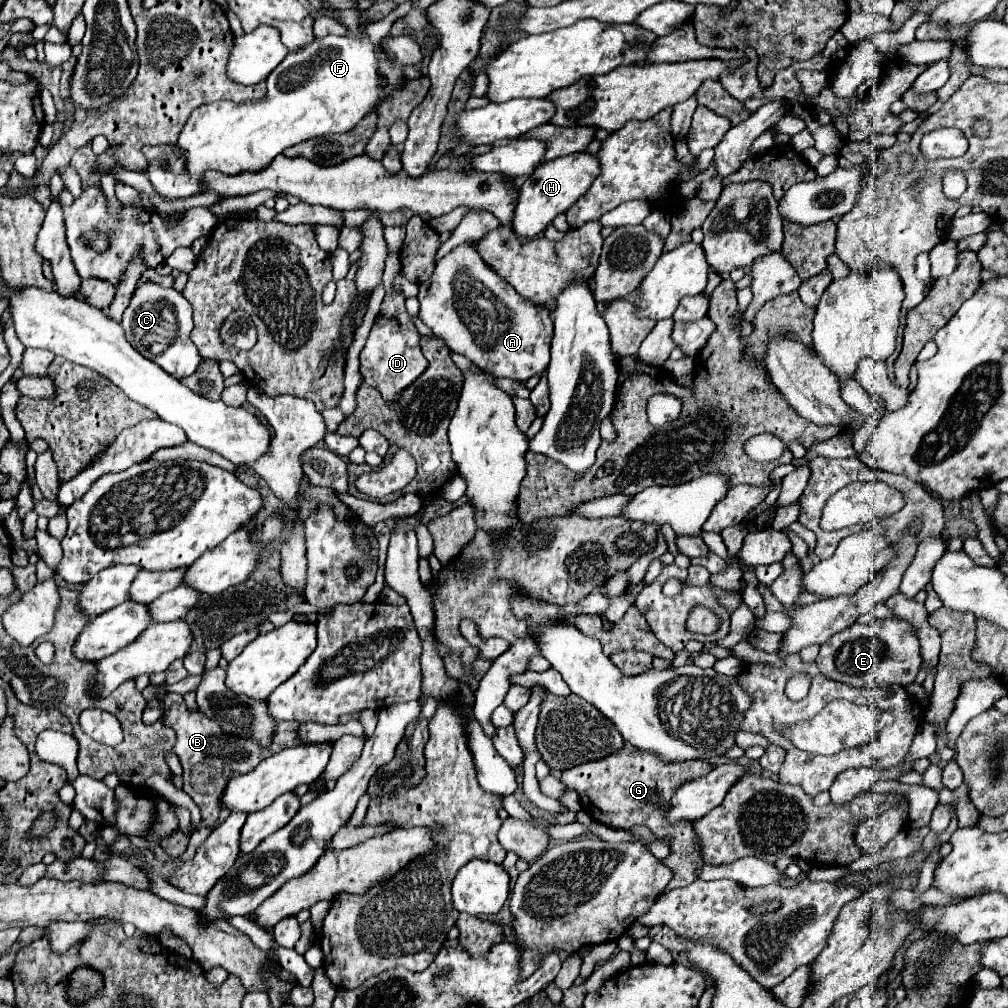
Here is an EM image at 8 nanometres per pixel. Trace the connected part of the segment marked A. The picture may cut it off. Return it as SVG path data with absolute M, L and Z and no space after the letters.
M465 242L453 248L435 264L431 278L419 284L417 300L421 304L419 318L431 328L431 332L443 338L453 352L467 356L475 366L489 370L495 376L505 376L521 382L527 382L535 374L541 376L547 368L549 346L553 338L553 320L547 314L547 308L523 300L523 296L519 296L511 284L497 278L497 272L481 260L475 242Z

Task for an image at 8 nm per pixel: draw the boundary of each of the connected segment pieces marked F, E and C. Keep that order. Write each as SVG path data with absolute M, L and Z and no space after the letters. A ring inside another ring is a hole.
M361 30L359 36L325 36L325 38L315 38L315 40L309 42L307 46L289 52L289 54L285 56L285 60L267 76L267 94L265 94L263 100L249 100L249 102L239 102L239 104L237 104L237 102L213 102L213 104L203 104L203 106L199 106L199 108L189 116L189 120L187 120L187 124L183 126L183 130L181 130L181 134L179 134L179 140L177 140L177 146L183 148L183 150L187 152L187 170L189 170L189 174L185 174L185 176L167 174L167 172L165 172L165 160L159 158L159 160L151 162L151 166L149 166L149 180L151 180L151 184L155 186L155 190L157 190L161 196L165 196L165 198L185 198L185 196L193 196L193 194L203 192L201 174L203 174L205 170L217 170L217 172L223 172L223 174L239 174L239 172L243 172L243 170L255 170L255 172L257 172L257 170L265 168L277 154L281 154L281 152L283 152L285 148L289 148L289 146L295 146L295 144L299 144L299 142L305 142L305 140L317 138L317 136L325 136L325 134L343 134L343 132L349 132L351 128L355 128L355 126L361 122L361 118L365 118L367 114L371 114L373 110L377 110L377 108L381 106L381 102L385 102L385 98L387 98L389 94L393 94L395 90L399 90L399 88L407 82L407 78L405 78L405 68L407 68L407 66L419 66L419 64L421 64L421 48L419 48L419 42L417 42L415 36L403 36L403 34L401 34L401 36L391 36L391 34L387 34L385 38L379 40L379 44L373 44L373 42L369 40L369 34L367 34L365 30Z
M871 620L869 624L851 624L825 642L817 656L817 668L823 676L851 684L855 688L877 688L883 684L907 686L915 680L921 666L919 640L905 620Z
M151 280L139 284L131 296L127 310L123 312L121 326L125 330L129 344L137 352L147 356L151 362L159 364L163 370L171 372L171 376L175 376L175 378L189 376L191 372L195 372L195 366L199 366L199 362L203 360L199 356L195 344L189 338L189 332L193 328L191 304L175 288L163 288L161 284L151 282ZM153 344L163 344L161 352L151 352L149 348Z

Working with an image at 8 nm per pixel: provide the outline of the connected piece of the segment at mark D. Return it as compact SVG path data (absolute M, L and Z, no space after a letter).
M389 254L385 262L385 272L383 272L383 284L385 284L385 300L381 304L381 312L375 318L375 324L371 328L371 334L367 338L365 348L361 350L361 376L371 384L373 388L379 388L385 400L395 400L399 392L411 384L421 372L427 368L427 360L421 352L419 346L419 332L415 330L407 310L405 310L405 298L403 294L389 294L391 284L395 274L401 270L401 262L397 254Z

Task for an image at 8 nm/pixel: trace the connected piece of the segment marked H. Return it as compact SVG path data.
M573 152L539 164L539 168L535 168L535 172L521 184L513 216L513 230L525 238L539 236L559 212L567 212L589 190L593 180L599 176L599 170L599 158L589 152Z

